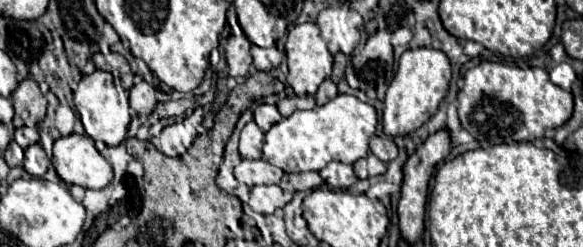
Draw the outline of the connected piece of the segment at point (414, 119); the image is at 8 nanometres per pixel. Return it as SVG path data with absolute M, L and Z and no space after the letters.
M427 47L407 49L399 59L395 79L391 81L385 93L385 101L383 101L385 103L385 109L383 109L385 135L389 137L407 135L419 129L425 121L429 121L429 117L435 115L439 103L445 97L449 79L451 79L451 65L443 51L427 49Z

